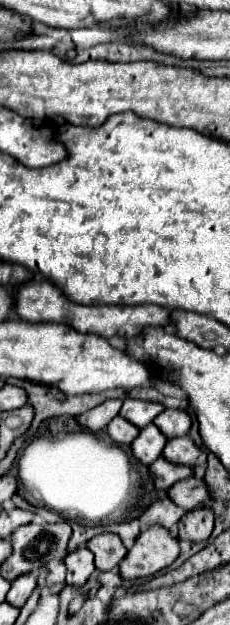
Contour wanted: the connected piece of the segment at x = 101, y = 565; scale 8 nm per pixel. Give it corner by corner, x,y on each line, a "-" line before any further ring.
99,534
89,540
89,550
95,554
97,570
113,570
127,554
121,538
117,534

